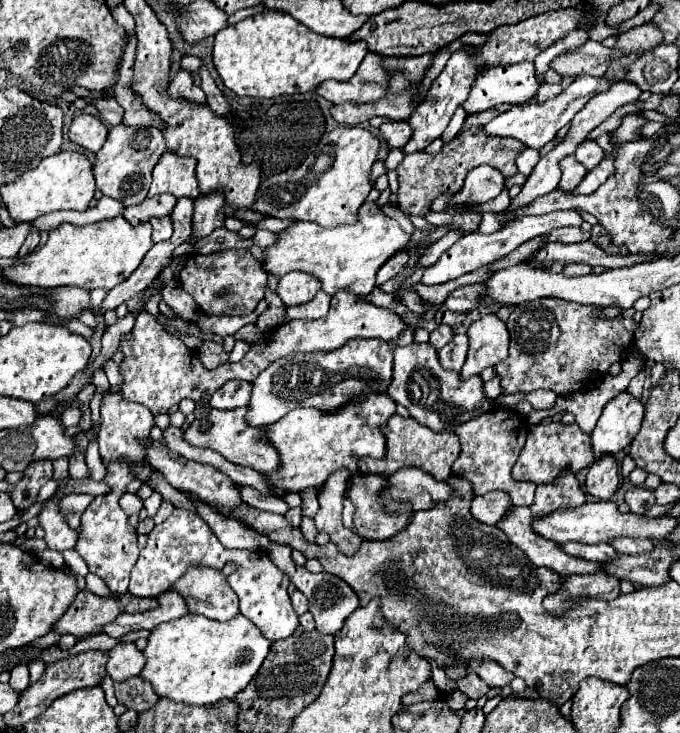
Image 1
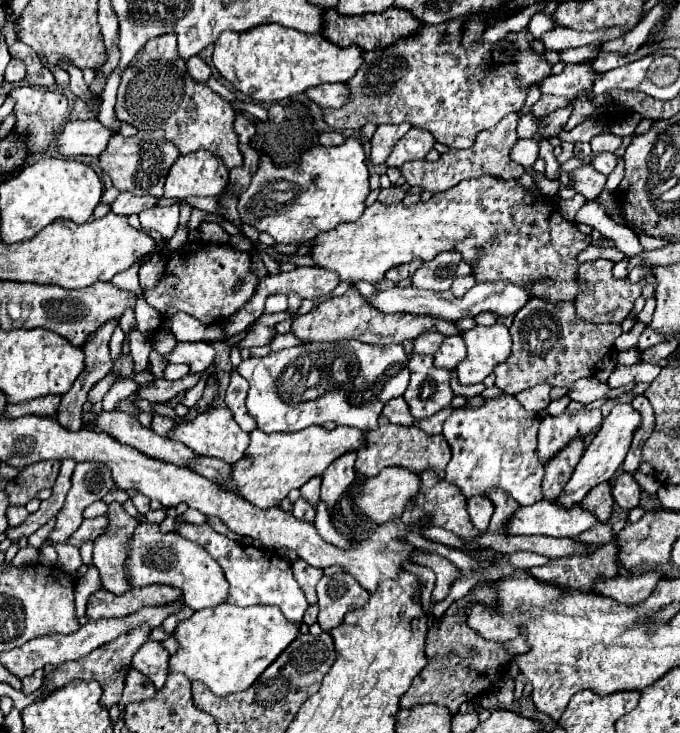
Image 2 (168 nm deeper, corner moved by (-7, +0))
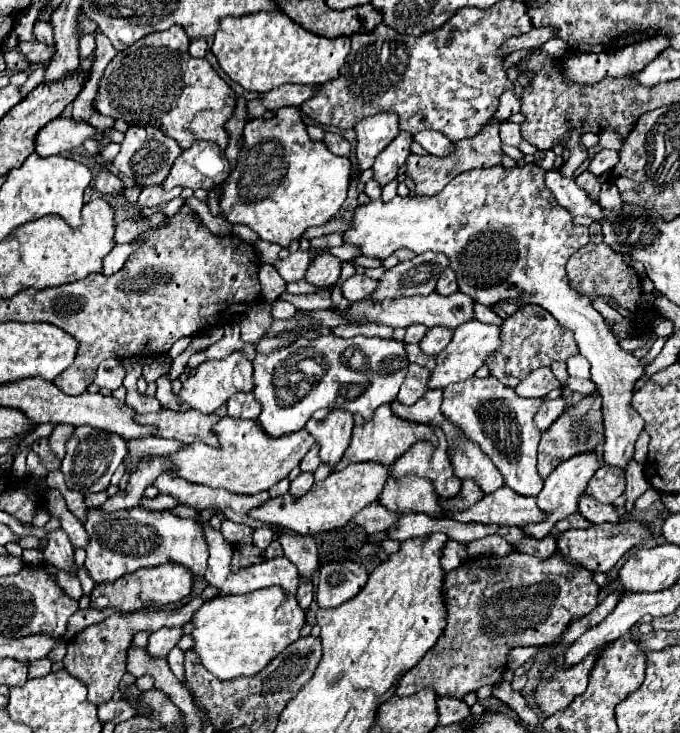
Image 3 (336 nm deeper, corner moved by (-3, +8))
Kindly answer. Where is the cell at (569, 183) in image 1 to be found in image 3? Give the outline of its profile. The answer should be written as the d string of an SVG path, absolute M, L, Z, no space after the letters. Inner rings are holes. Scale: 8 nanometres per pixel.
M584 170L584 172L576 178L576 184L578 184L582 190L586 190L592 198L598 198L598 192L600 192L600 182L598 182L598 178L596 178L592 172Z

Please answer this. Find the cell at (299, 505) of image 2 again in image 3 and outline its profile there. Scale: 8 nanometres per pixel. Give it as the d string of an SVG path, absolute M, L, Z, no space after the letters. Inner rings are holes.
M300 474L296 480L290 482L290 496L292 496L294 500L302 498L306 492L310 492L312 484L314 484L312 474Z

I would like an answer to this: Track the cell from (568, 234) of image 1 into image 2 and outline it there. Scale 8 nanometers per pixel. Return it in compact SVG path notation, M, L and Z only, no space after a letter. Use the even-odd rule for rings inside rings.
M480 176L474 180L462 180L454 188L434 194L428 202L418 202L414 206L404 206L398 202L396 206L374 202L364 210L364 214L354 222L338 224L330 232L322 232L316 236L314 246L310 248L310 256L318 266L332 270L340 276L340 280L368 280L376 284L384 278L384 274L414 258L432 260L444 250L460 252L464 260L472 266L472 276L476 282L498 282L506 280L518 286L530 284L530 296L542 298L546 302L574 300L576 298L576 272L578 272L578 254L590 246L590 234L582 234L576 222L568 222L560 210L558 202L552 196L544 196L538 188L528 190L518 180L496 180L494 176Z

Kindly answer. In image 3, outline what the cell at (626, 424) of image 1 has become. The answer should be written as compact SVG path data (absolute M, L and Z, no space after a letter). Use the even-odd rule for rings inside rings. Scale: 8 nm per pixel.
M588 450L588 452L584 452L584 454L576 454L576 456L568 458L566 462L558 464L556 470L546 478L544 488L542 488L542 492L538 494L538 504L540 504L540 508L542 508L544 512L548 512L548 518L546 518L544 522L538 522L538 524L528 524L528 526L524 528L524 532L526 532L528 536L542 538L542 536L546 536L546 534L554 528L554 524L556 524L558 520L562 520L564 516L574 514L574 512L578 510L580 492L586 490L586 484L588 484L588 480L592 478L592 474L596 472L596 468L600 468L600 460L598 460L598 456L596 456L594 450Z

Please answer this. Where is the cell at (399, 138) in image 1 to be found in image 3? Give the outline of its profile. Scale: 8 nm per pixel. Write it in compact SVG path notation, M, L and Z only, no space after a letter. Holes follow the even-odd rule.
M384 112L384 114L374 114L364 120L360 120L356 126L356 158L360 170L368 170L374 164L374 158L398 136L398 120L396 114Z

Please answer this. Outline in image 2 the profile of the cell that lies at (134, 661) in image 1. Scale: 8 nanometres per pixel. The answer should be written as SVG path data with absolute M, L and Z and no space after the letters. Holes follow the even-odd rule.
M148 640L132 658L132 668L140 670L144 676L152 680L156 690L160 690L168 676L168 658L170 654L164 650L162 642Z

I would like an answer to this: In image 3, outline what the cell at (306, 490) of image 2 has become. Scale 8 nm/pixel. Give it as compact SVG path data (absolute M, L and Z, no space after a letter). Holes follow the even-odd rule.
M314 448L314 450L310 450L310 452L304 456L304 460L300 462L300 470L302 470L302 472L314 472L318 466L320 466L318 448Z

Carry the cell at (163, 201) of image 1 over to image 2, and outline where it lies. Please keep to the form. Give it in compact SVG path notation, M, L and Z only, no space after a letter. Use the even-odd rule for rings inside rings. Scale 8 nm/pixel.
M120 192L110 208L114 214L130 216L130 214L138 214L144 208L156 206L156 200L158 198L152 198L152 196L134 196L132 192Z

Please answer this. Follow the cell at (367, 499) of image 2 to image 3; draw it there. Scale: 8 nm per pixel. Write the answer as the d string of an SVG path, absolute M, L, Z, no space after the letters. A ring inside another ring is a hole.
M358 462L358 464L346 466L344 470L334 470L326 480L314 484L312 490L300 500L292 500L290 494L282 498L272 498L270 502L254 508L250 516L266 524L290 528L298 534L316 534L316 532L340 528L364 506L380 498L380 492L384 490L386 480L388 480L388 468L384 468L384 464Z

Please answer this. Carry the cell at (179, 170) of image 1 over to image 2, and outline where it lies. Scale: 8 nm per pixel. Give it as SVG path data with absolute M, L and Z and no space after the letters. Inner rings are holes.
M208 150L180 156L168 172L164 198L218 196L228 184L228 168Z

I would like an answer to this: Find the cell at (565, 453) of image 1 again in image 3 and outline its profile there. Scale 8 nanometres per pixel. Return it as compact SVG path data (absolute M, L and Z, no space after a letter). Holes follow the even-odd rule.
M564 398L548 400L548 402L544 402L544 404L540 406L538 414L534 416L534 422L536 422L536 426L538 426L540 432L546 432L546 430L554 424L554 420L556 420L560 414L564 414L564 412L566 412L566 400L564 400Z

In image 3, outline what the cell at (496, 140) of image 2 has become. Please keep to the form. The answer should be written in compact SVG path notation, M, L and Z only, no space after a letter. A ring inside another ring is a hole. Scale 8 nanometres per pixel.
M492 120L482 132L478 132L472 138L466 140L458 140L452 142L454 150L448 156L434 156L434 154L426 154L426 156L416 156L410 154L406 160L406 176L410 176L416 182L416 194L424 194L424 196L434 196L438 194L454 176L466 172L466 170L474 170L474 168L492 168L498 166L504 152L502 152L502 142L500 142L500 124L506 120Z

